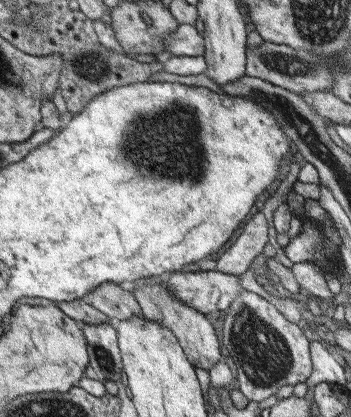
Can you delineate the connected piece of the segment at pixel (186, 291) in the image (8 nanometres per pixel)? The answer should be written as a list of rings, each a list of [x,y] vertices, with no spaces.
[[[174,271],[166,282],[161,283],[180,302],[195,307],[204,314],[224,311],[232,304],[241,288],[239,275],[222,274],[218,271]]]

